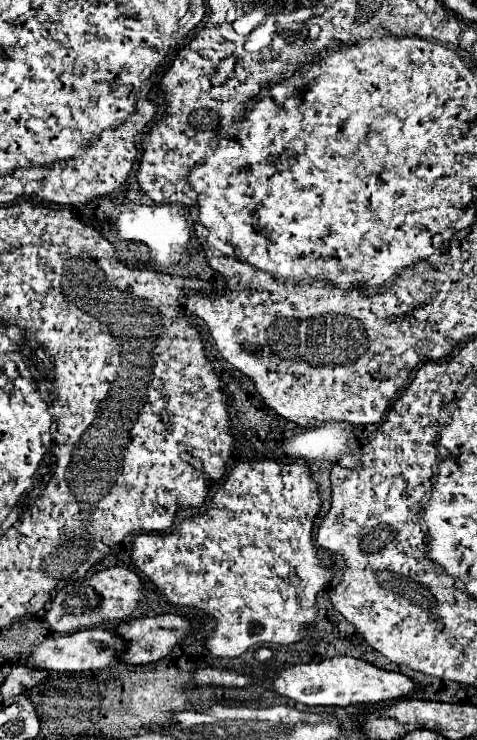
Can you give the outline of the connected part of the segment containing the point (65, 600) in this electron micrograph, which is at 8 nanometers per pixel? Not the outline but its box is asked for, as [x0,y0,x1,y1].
[46,566,142,632]

